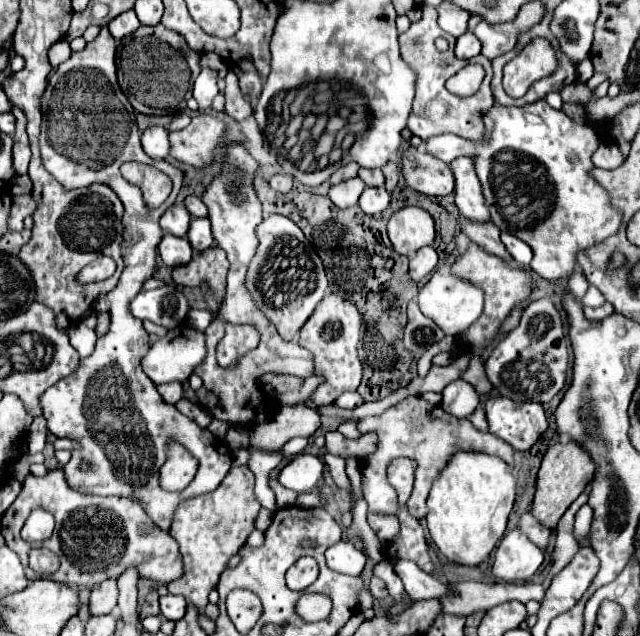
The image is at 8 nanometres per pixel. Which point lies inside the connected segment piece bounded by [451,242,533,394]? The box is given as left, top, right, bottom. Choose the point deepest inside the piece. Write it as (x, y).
(504, 285)

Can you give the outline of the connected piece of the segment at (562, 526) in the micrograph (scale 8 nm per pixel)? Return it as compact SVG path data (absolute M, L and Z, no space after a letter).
M583 492L573 504L571 508L565 512L565 516L559 520L555 534L557 534L557 546L555 546L555 562L551 568L551 576L555 576L563 566L567 566L571 562L571 558L577 554L579 546L573 538L573 522L575 522L575 514L577 510L587 502L587 492Z

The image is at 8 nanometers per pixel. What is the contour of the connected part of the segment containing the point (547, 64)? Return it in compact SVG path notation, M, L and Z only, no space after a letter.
M535 38L517 58L503 68L503 88L511 98L521 98L541 78L555 74L557 54L545 38Z

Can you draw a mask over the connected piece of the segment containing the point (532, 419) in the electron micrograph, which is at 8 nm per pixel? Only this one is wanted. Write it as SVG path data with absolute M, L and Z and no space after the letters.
M503 396L485 400L489 432L511 444L515 450L529 450L547 430L545 410L537 402L513 402Z

